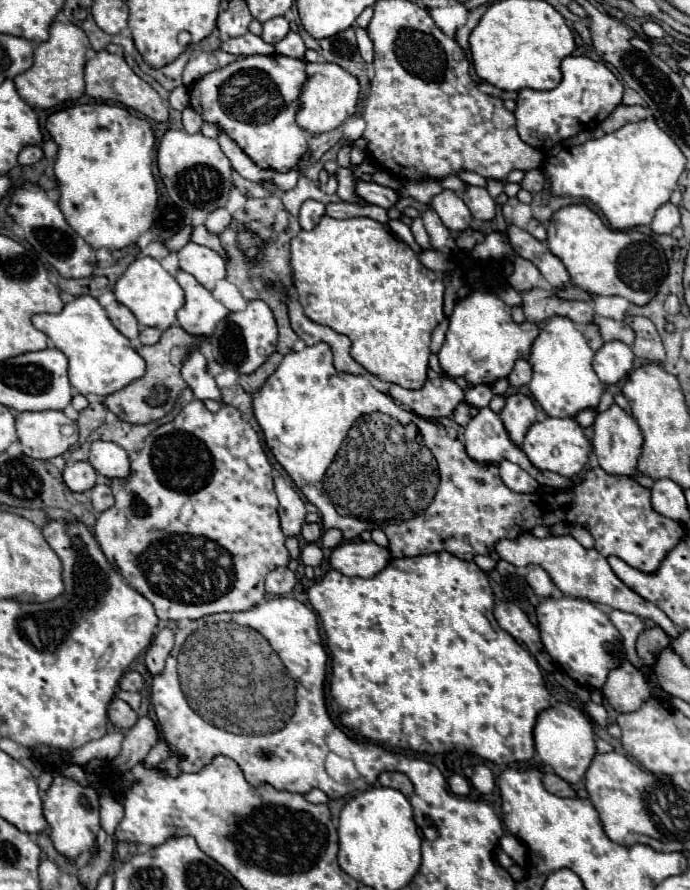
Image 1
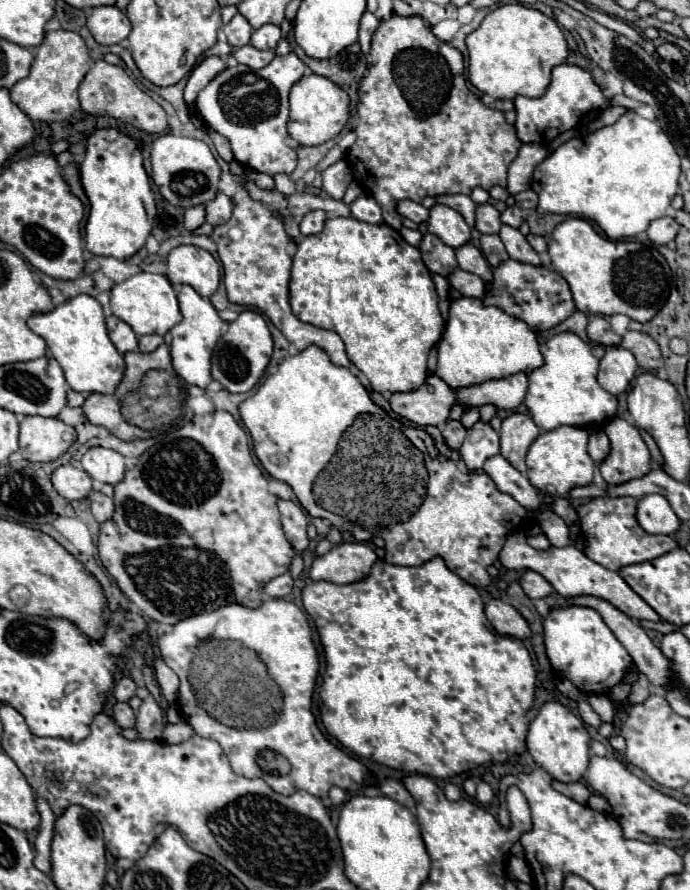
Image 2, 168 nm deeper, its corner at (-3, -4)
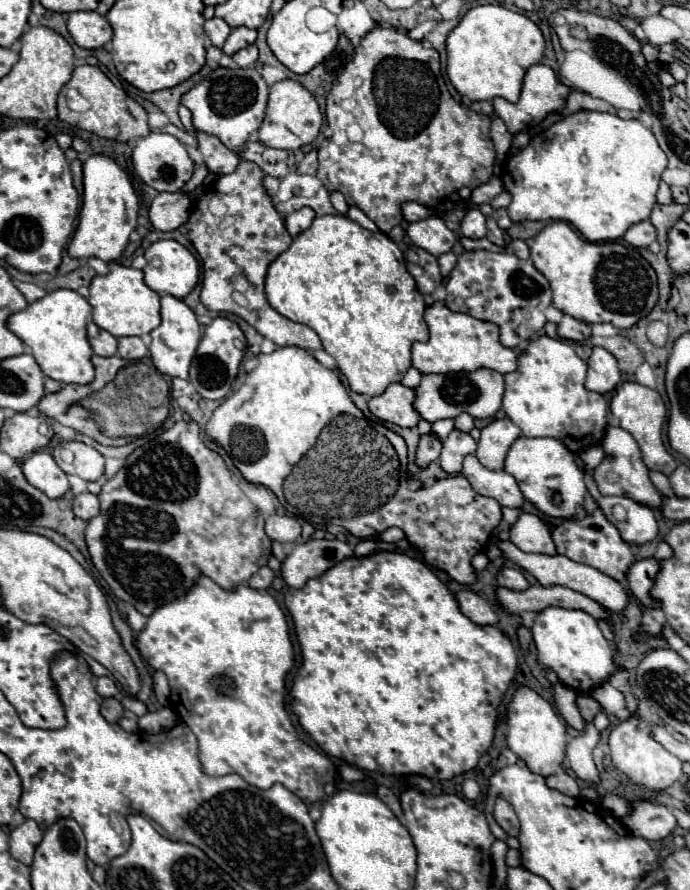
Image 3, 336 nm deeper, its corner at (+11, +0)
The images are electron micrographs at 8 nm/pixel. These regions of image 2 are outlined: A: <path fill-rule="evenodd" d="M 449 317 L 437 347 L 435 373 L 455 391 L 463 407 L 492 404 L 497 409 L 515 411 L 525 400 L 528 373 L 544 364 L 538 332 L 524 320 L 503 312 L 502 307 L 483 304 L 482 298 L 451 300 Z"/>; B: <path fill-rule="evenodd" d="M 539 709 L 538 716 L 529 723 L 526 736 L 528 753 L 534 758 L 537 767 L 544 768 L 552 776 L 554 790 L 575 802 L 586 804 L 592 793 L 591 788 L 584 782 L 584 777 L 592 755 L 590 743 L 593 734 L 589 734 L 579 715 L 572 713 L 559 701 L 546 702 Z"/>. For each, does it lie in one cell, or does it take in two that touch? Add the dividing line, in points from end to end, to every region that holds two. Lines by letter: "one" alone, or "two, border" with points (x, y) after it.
A: two, border (527, 373), (518, 371), (500, 379), (487, 379), (479, 384), (454, 390)
B: two, border (553, 779), (565, 782), (583, 781)

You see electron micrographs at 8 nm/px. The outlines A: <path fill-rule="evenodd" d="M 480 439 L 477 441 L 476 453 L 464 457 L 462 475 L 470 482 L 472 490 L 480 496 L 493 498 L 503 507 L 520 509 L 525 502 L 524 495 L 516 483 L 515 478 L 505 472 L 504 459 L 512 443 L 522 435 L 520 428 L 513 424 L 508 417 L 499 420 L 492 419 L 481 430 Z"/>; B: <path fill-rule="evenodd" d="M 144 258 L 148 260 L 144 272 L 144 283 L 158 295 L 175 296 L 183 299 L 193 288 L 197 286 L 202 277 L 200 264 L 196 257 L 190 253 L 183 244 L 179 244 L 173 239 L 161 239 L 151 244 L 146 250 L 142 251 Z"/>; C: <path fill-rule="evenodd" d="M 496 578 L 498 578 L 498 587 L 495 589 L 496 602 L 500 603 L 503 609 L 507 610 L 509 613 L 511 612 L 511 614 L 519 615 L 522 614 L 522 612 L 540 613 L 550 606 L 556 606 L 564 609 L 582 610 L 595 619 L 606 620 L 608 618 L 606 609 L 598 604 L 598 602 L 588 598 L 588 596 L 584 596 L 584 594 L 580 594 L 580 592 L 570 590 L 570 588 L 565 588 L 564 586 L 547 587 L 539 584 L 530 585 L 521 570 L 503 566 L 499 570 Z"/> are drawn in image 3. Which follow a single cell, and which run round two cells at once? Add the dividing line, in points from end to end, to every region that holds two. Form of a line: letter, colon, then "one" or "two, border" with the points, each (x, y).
A: two, border (475, 454), (475, 457), (489, 469), (502, 469)
B: one
C: two, border (530, 585), (520, 590), (498, 586)

